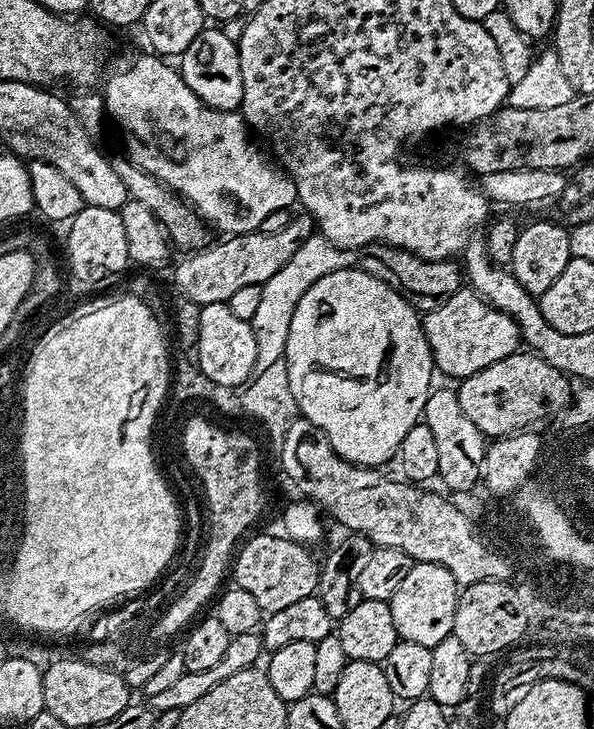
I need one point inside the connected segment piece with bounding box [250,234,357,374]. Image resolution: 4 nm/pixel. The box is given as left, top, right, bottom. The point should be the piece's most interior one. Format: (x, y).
(317, 257)

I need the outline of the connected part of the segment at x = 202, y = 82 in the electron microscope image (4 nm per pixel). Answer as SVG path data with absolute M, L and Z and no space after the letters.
M205 27L198 38L186 46L184 53L178 57L178 71L186 86L190 86L190 90L194 90L194 94L198 94L207 107L217 108L219 112L235 112L244 103L240 49L233 37L231 40L216 28L219 27Z

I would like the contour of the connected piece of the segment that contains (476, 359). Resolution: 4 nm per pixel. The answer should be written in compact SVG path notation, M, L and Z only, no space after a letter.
M459 290L443 301L441 308L423 317L424 333L435 367L448 376L473 376L478 370L512 355L521 347L520 328L503 308L489 304L475 291Z

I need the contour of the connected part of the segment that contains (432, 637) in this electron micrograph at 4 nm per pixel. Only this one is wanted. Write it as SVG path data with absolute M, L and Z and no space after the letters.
M413 563L410 574L406 574L390 601L397 637L427 648L438 646L442 638L452 635L457 595L458 585L450 570L441 564Z

